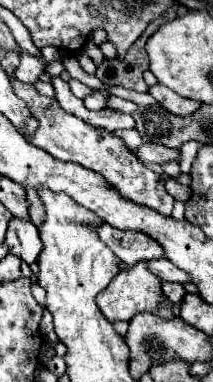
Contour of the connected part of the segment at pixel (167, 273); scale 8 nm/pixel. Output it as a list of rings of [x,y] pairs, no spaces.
[[[151,260],[149,262],[149,270],[153,274],[157,274],[165,282],[179,282],[179,284],[191,282],[187,278],[187,272],[183,272],[181,268],[175,268],[175,264],[171,264],[169,260]]]

